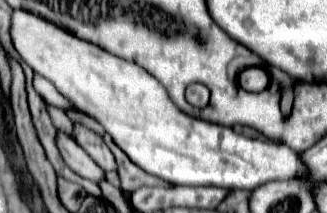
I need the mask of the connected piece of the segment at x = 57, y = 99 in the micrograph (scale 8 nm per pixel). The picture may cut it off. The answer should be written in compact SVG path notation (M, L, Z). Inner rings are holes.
M34 74L34 88L50 106L58 106L62 110L74 110L74 106L62 94L58 94L58 90L46 78L42 78L38 74Z

